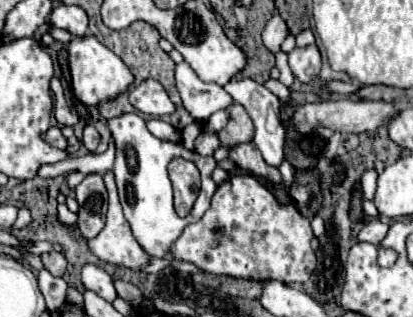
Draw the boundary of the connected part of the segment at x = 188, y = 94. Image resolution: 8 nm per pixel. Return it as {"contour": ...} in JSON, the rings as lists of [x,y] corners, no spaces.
{"contour":[[[185,61],[175,65],[175,83],[183,99],[183,107],[195,117],[195,123],[191,123],[181,133],[183,147],[191,151],[193,141],[203,131],[203,123],[207,121],[207,117],[219,109],[227,109],[233,103],[233,97],[217,83],[201,81]]]}

